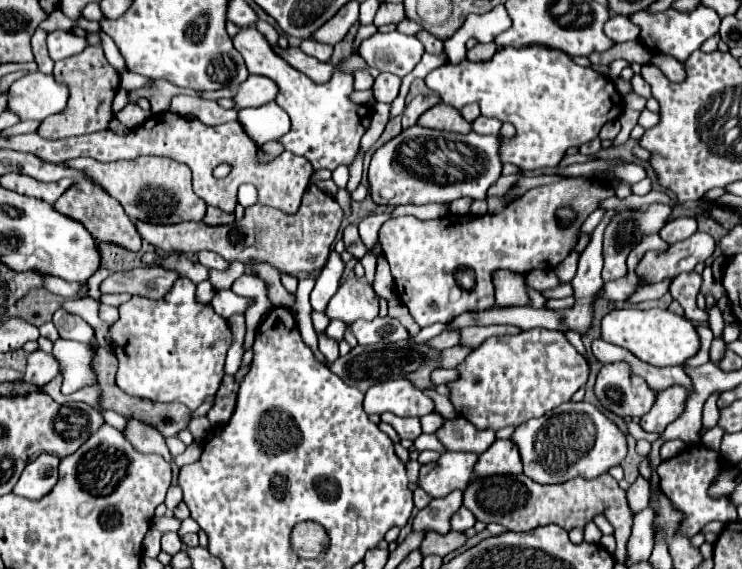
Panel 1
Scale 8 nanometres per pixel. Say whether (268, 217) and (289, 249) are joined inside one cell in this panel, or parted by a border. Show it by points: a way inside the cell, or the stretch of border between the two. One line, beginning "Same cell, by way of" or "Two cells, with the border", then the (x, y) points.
Same cell, by way of (288, 249)

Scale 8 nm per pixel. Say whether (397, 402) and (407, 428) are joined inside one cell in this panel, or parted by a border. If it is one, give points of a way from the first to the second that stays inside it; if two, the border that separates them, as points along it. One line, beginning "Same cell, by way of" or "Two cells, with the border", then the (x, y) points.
Two cells, with the border (381, 416), (384, 413), (390, 412), (394, 413), (394, 415), (398, 415), (398, 417), (401, 418), (419, 418)

